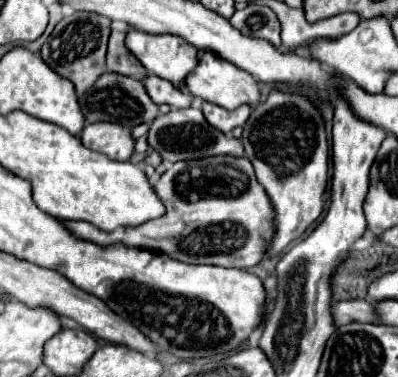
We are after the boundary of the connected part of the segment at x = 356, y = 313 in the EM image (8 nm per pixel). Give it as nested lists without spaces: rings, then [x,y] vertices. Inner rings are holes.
[[[350,299],[332,305],[332,319],[336,327],[358,321],[358,323],[376,323],[376,313],[370,301],[364,299]]]

